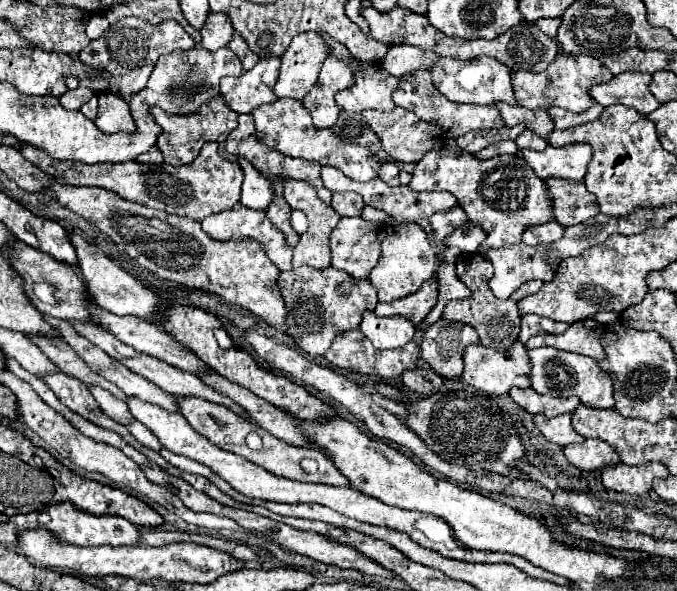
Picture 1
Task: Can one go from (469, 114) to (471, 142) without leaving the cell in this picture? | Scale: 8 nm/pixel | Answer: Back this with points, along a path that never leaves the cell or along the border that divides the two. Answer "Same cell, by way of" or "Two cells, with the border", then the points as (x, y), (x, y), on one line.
Two cells, with the border (456, 139), (467, 132), (500, 128), (504, 125)

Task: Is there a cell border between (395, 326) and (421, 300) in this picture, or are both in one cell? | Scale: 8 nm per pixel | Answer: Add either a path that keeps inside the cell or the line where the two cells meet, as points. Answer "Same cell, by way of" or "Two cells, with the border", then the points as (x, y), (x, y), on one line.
Two cells, with the border (374, 311), (375, 314), (378, 314), (382, 317), (403, 316), (403, 318), (406, 318), (408, 321), (413, 322), (413, 324), (416, 324), (417, 326)

